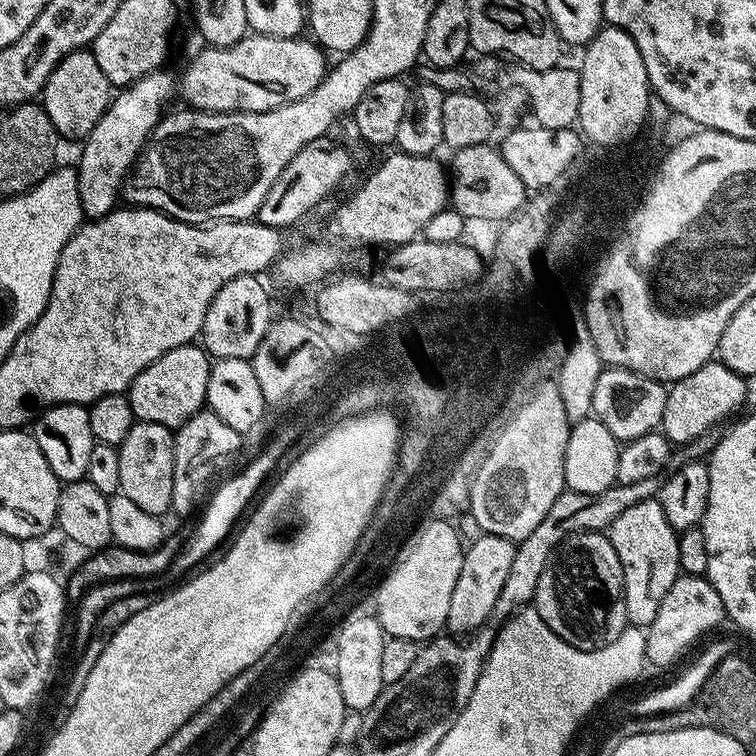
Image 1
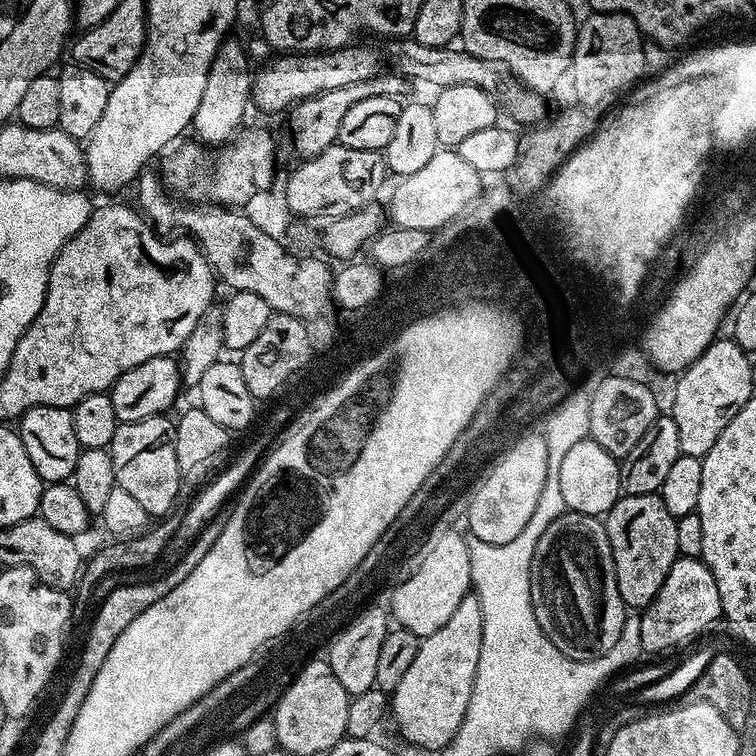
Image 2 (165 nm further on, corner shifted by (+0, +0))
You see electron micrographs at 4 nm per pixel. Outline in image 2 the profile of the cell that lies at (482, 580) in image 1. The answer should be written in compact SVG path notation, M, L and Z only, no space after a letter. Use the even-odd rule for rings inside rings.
M469 594L458 602L458 610L450 614L446 626L421 639L414 662L410 662L406 674L402 674L402 682L390 694L390 720L396 723L406 743L416 748L443 750L458 734L474 690L483 629L482 602L475 594Z

